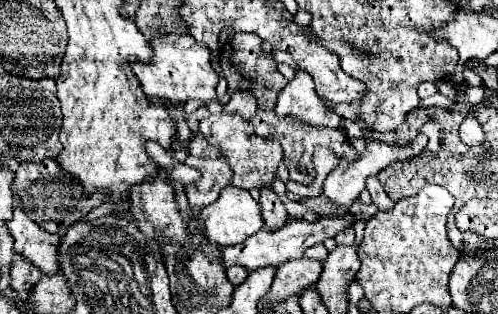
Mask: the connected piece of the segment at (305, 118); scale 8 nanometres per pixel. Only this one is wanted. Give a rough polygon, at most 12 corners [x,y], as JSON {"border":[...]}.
{"border":[[301,71],[279,93],[275,111],[311,127],[335,129],[341,117]]}

